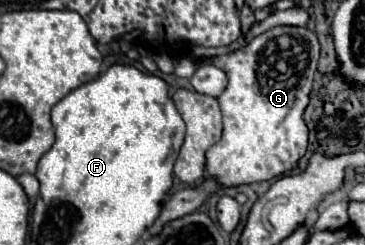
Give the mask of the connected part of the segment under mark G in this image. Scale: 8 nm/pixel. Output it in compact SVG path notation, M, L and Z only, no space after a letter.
M274 27L262 35L258 35L246 47L212 57L206 63L212 63L226 71L228 87L218 97L222 109L222 139L206 151L206 171L212 179L216 179L222 187L240 187L260 181L270 181L274 177L282 177L292 171L298 161L308 151L308 125L304 121L304 111L310 103L312 81L320 61L320 45L318 37L306 27Z

